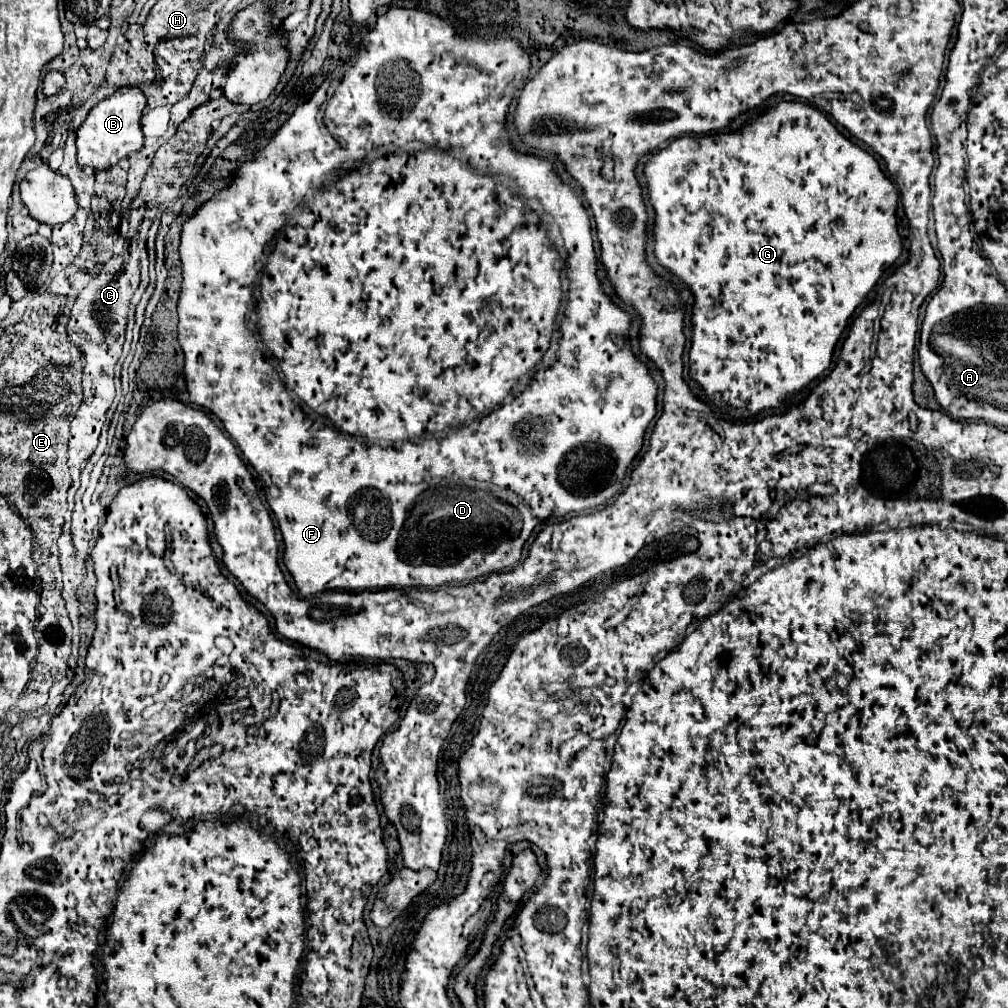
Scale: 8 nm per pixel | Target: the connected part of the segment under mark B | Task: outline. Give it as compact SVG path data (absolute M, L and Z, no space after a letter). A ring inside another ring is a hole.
M122 87L112 97L98 103L78 129L78 165L82 169L90 167L94 171L110 169L120 159L128 157L134 151L140 151L144 145L144 135L140 129L140 119L146 109L146 97L138 87Z

